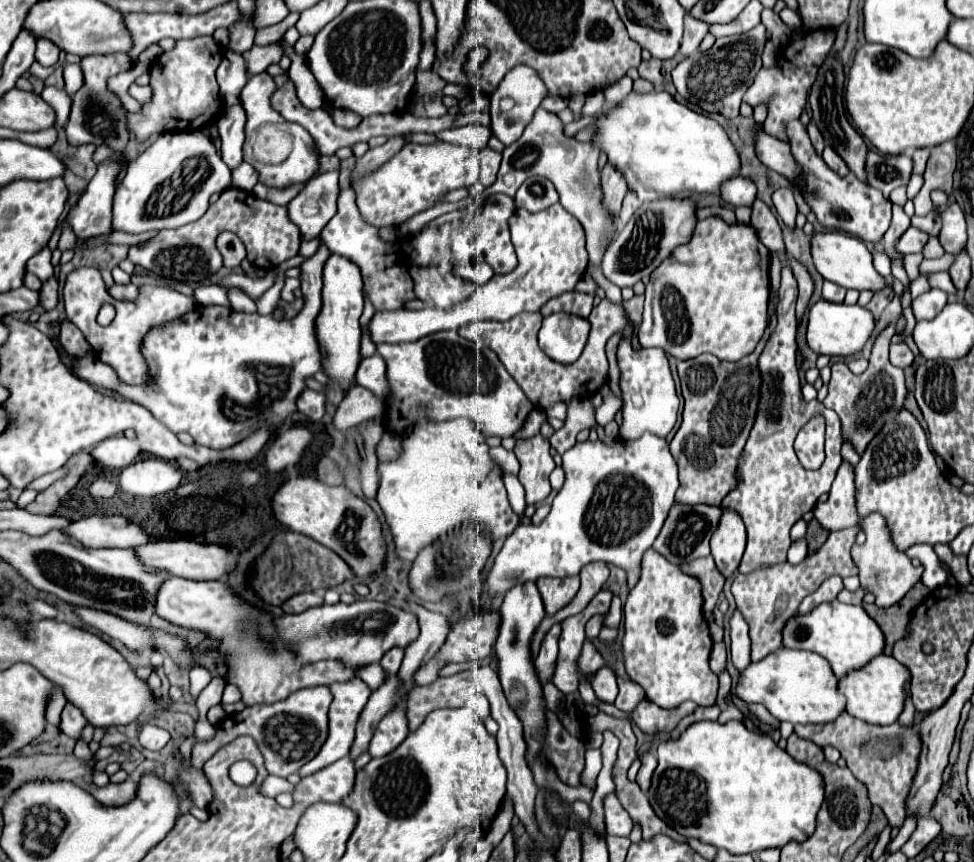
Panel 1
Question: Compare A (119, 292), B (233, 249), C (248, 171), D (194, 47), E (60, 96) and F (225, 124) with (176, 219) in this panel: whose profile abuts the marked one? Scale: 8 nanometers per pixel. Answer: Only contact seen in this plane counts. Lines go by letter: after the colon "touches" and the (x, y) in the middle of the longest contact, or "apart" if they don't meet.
A: apart
B: apart
C: touches (231, 177)
D: touches (166, 130)
E: apart
F: touches (224, 161)

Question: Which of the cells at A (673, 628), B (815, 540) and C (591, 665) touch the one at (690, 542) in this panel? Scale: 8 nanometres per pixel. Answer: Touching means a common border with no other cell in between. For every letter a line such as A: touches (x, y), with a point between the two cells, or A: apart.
A: touches (664, 557)
B: apart
C: apart

